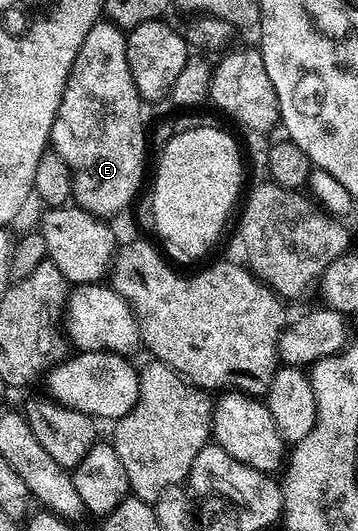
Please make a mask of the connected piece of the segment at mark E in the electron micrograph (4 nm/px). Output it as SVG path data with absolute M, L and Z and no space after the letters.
M101 18L94 26L90 26L90 34L86 34L82 50L78 50L70 66L62 102L58 106L58 114L52 127L50 148L64 159L66 166L72 171L75 203L93 216L101 218L112 218L108 216L122 211L128 203L131 205L137 199L136 191L144 180L146 128L144 132L144 116L140 113L142 101L130 74L130 62L126 62L127 41L125 29L107 18Z

